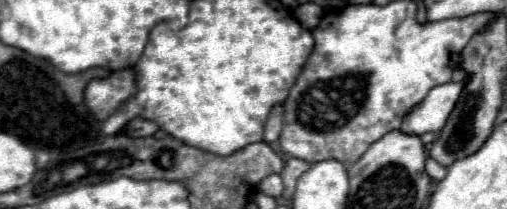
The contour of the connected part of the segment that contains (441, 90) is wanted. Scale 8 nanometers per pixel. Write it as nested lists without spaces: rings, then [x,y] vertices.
[[[447,82],[441,86],[435,86],[419,106],[413,106],[409,114],[403,118],[401,130],[405,134],[427,134],[427,132],[439,132],[445,126],[447,116],[451,114],[459,94],[461,94],[463,82]]]

